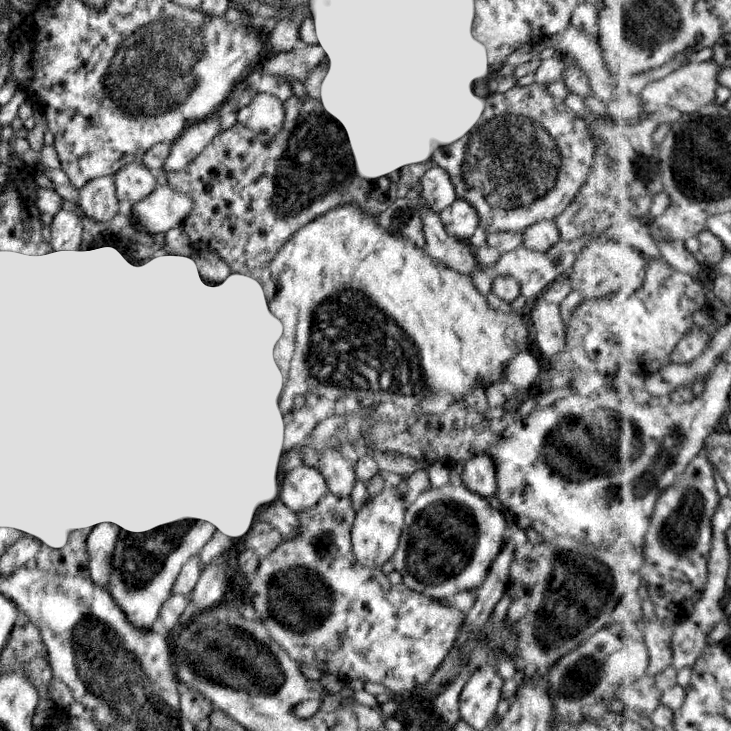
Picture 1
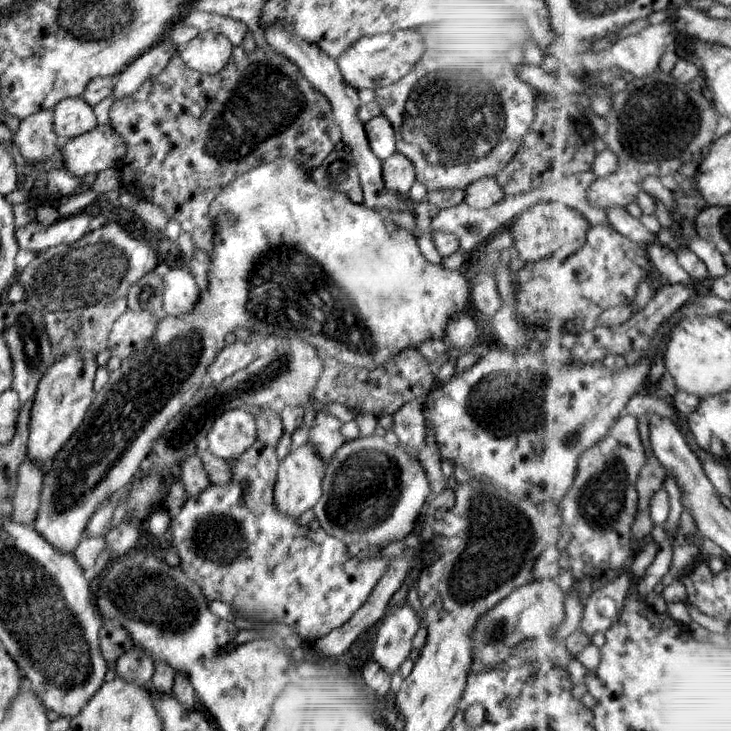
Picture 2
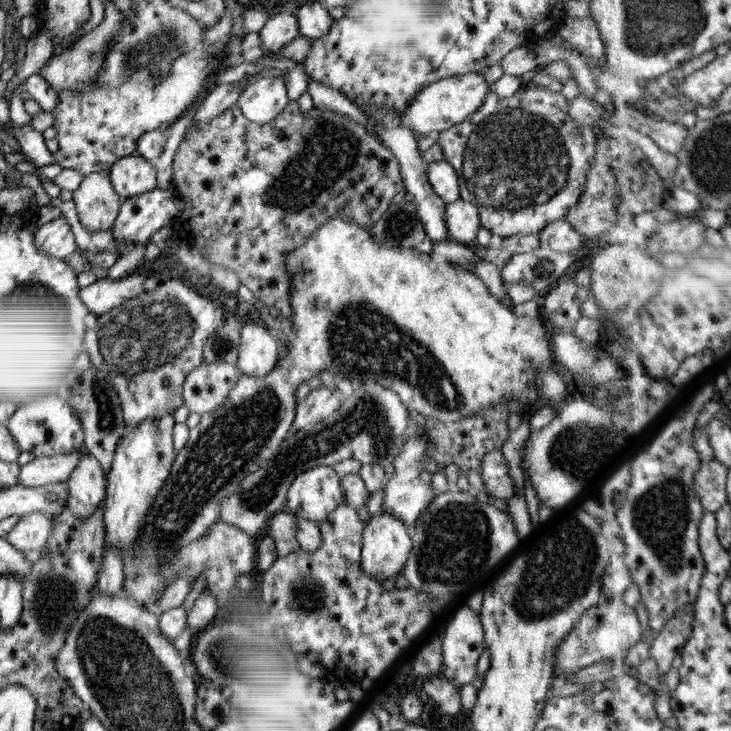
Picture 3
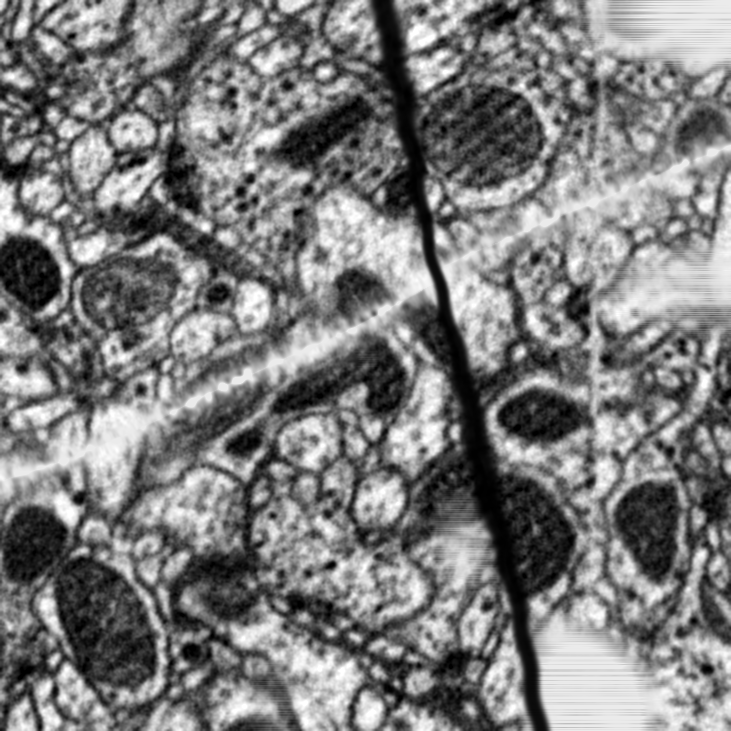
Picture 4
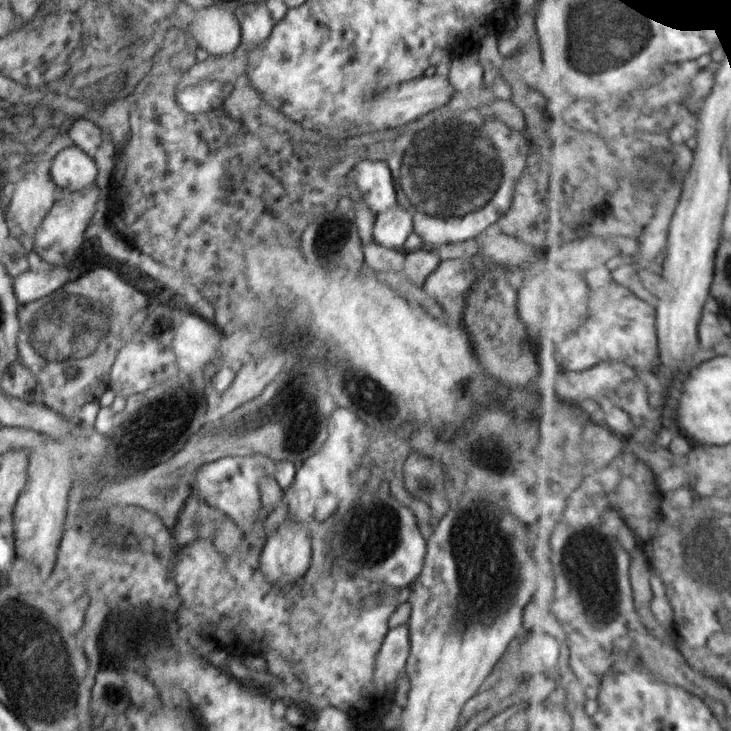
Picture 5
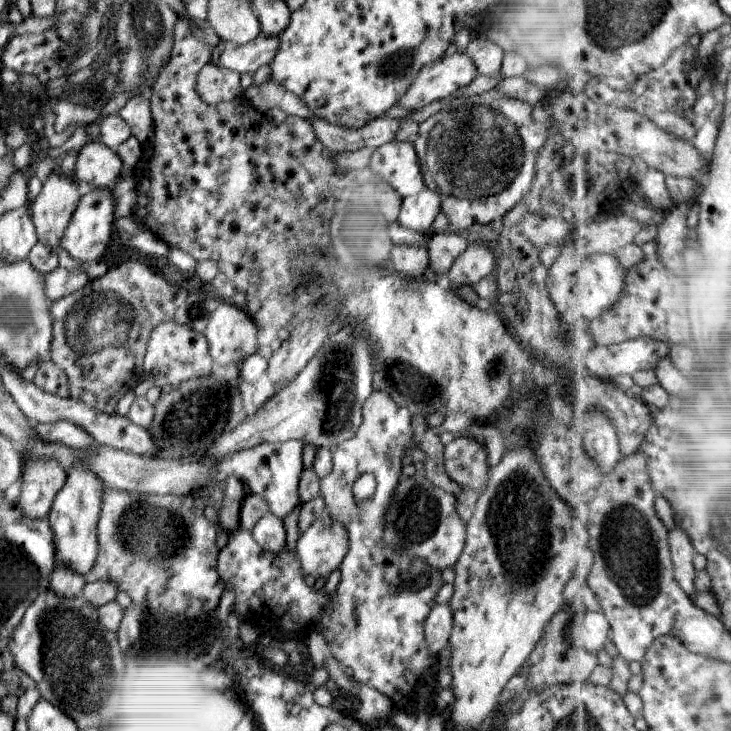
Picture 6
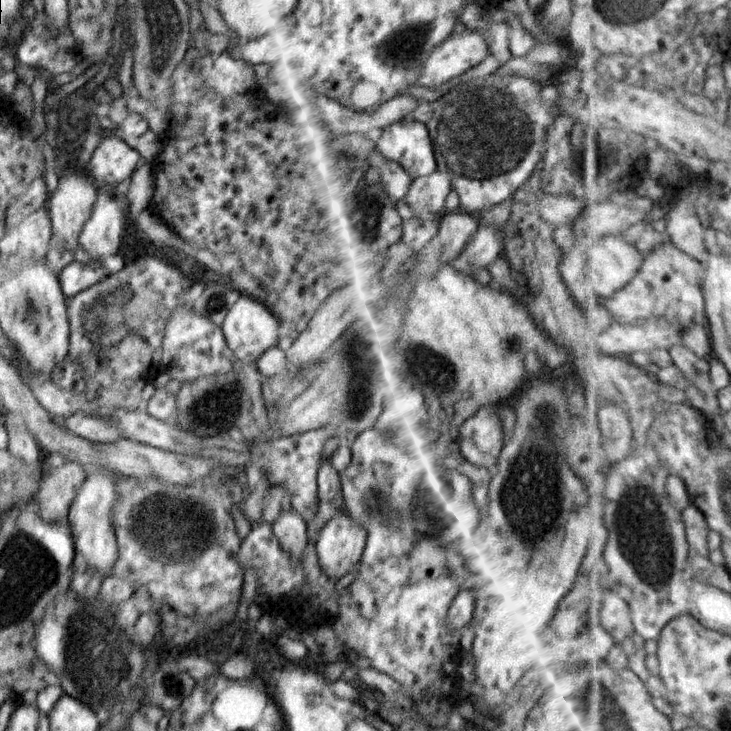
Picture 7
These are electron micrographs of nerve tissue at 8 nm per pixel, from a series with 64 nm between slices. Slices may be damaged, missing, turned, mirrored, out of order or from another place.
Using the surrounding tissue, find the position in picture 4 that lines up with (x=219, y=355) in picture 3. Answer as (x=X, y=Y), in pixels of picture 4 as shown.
(x=205, y=308)

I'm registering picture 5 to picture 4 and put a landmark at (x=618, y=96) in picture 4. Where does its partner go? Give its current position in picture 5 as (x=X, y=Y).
(x=573, y=130)

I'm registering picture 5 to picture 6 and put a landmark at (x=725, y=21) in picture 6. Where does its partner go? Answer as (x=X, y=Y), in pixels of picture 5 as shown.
(x=705, y=51)

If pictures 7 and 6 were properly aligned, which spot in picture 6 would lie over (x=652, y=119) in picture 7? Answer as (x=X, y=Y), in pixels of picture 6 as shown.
(x=642, y=142)

